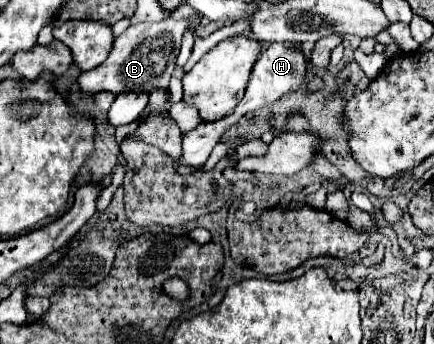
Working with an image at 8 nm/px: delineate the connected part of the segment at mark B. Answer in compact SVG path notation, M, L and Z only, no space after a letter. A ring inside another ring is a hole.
M164 18L162 22L142 22L142 24L132 24L128 26L126 32L122 32L114 44L108 60L100 64L94 70L82 72L78 78L78 84L84 92L96 94L102 90L110 90L114 94L124 92L124 90L134 90L134 92L152 92L158 88L168 88L168 82L172 78L172 70L176 66L176 56L180 52L180 44L184 38L184 32L188 28L194 28L194 38L208 38L212 32L216 32L222 26L232 24L234 20L222 18L222 20L212 20L208 24L202 24L202 18L194 24L190 18L184 20L172 20Z

